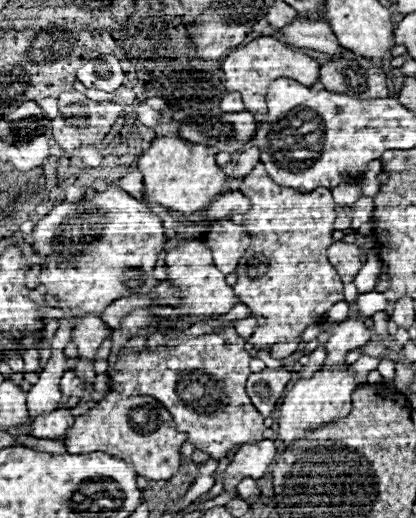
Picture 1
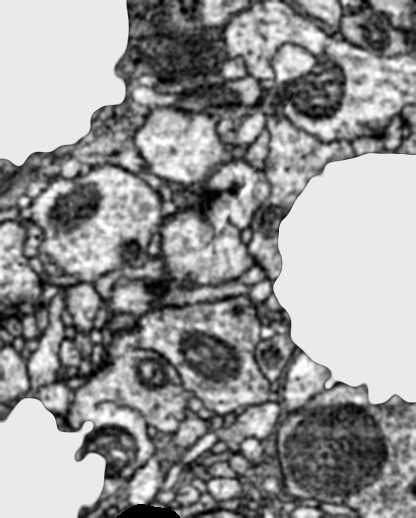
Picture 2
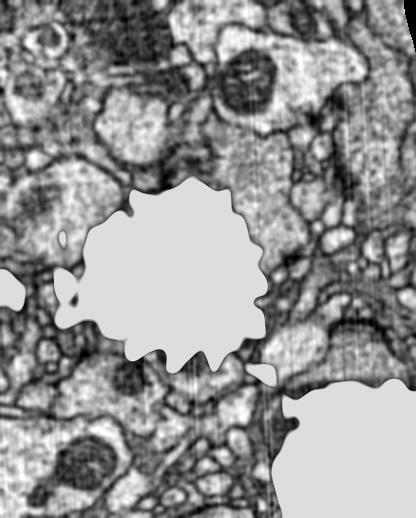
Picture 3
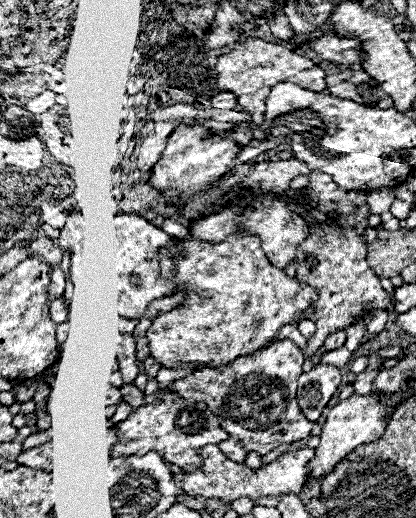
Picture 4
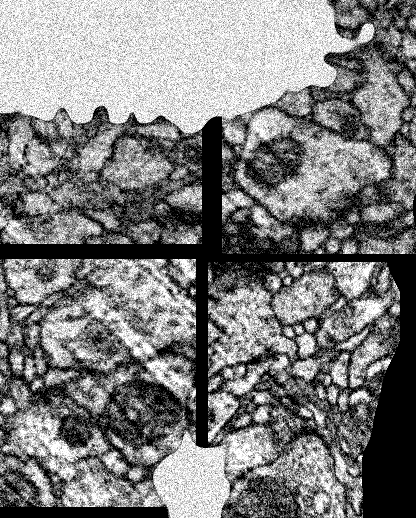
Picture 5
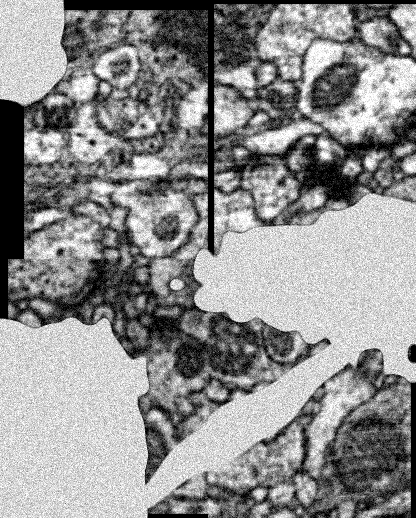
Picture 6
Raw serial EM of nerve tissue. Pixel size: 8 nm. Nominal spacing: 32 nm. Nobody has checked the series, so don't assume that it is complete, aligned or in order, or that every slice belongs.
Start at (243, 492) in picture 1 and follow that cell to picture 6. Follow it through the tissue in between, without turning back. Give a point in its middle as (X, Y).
(306, 490)

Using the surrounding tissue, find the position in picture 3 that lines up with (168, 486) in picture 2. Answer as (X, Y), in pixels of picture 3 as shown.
(152, 491)

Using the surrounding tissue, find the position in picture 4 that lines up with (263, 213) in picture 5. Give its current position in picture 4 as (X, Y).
(327, 179)

